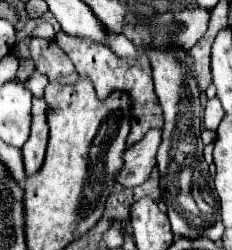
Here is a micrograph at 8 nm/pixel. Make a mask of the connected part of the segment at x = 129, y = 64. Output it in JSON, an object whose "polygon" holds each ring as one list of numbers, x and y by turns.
{"polygon":[[64,31,56,33,54,41,64,49,64,53,72,59,76,71,80,75,86,75,92,79,96,91,98,91,98,97,106,97,110,91,114,89,120,89,120,91,130,91,130,95,134,95,134,121,132,121,132,129,130,129,130,139,128,139,128,147,146,135,148,129,154,129,154,127,162,127,164,123,164,117,162,117,162,109,158,107,158,97,154,93,154,83,152,83,152,67,150,67,150,61,144,59,118,59,110,49,94,43,92,39,82,39,82,37,72,37,72,35,66,35]]}

